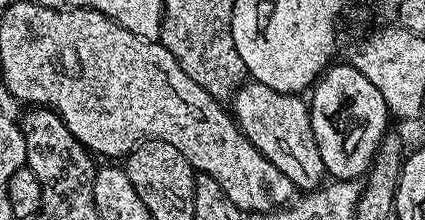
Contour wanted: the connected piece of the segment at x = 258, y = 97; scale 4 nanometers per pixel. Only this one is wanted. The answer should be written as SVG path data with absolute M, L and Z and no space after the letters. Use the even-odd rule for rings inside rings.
M244 83L233 97L233 119L249 143L256 148L285 178L294 182L296 189L314 190L324 183L325 162L317 150L313 122L308 101L302 95L278 92L264 84Z

